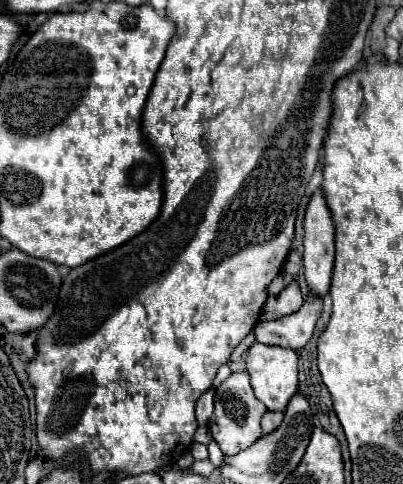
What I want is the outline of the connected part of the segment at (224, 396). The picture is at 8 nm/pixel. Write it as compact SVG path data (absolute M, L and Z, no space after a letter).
M246 370L232 372L218 388L214 396L214 414L208 422L208 432L222 448L224 456L234 456L236 452L242 452L244 448L250 448L260 436L260 418L266 412L266 406L254 396L250 386L250 376Z

